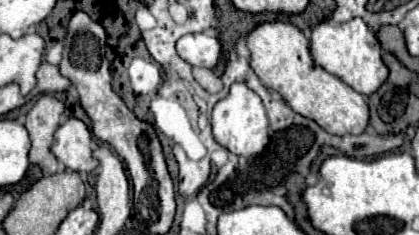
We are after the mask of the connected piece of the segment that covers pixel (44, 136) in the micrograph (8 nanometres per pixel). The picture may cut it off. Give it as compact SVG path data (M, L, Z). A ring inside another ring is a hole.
M42 95L26 115L24 127L28 129L32 141L28 159L30 163L38 165L44 175L54 175L58 169L58 159L50 153L50 145L62 113L64 105L56 97Z

